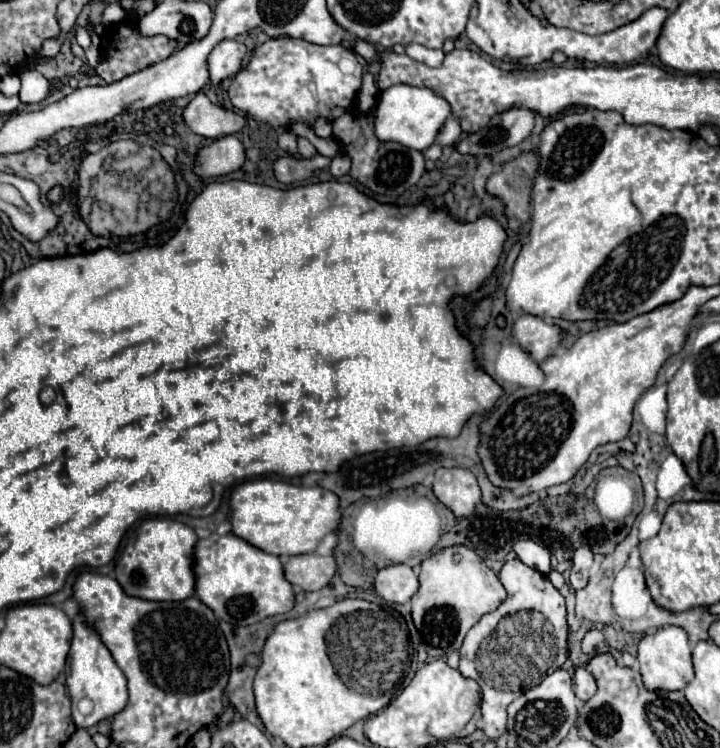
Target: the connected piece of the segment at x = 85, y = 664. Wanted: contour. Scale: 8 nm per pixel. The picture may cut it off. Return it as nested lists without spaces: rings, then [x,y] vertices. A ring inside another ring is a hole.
[[[78,614],[78,618],[74,620],[74,638],[72,638],[72,648],[68,652],[68,660],[66,660],[66,686],[72,698],[72,718],[76,722],[76,726],[80,728],[90,728],[96,726],[100,720],[108,720],[112,716],[116,716],[128,702],[128,690],[126,690],[126,676],[122,674],[122,670],[118,668],[118,664],[114,662],[112,654],[106,650],[106,646],[102,646],[102,640],[98,638],[94,628],[88,628],[84,624],[82,614]],[[82,698],[88,698],[94,708],[90,714],[80,714],[78,710],[78,702]]]

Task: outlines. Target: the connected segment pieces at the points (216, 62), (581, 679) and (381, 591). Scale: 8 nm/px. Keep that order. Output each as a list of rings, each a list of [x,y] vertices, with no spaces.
[[[222,40],[208,56],[210,84],[218,86],[224,78],[234,76],[242,66],[244,54],[246,54],[246,46],[242,42],[238,42],[238,40]]]
[[[576,668],[576,674],[574,674],[574,690],[576,690],[576,696],[586,702],[590,700],[594,694],[596,694],[596,680],[594,676],[586,670],[586,668]]]
[[[394,564],[378,570],[374,590],[386,602],[408,602],[418,592],[418,576],[406,564]]]

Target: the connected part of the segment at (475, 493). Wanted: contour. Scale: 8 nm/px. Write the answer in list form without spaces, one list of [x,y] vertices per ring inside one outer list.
[[[440,468],[432,484],[434,496],[462,520],[470,516],[480,502],[480,488],[476,476],[464,468]]]

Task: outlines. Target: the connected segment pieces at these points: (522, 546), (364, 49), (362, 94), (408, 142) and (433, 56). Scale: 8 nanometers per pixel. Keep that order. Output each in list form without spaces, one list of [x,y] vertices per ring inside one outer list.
[[[520,540],[514,544],[514,552],[526,566],[542,574],[550,572],[550,552],[542,544],[536,544],[532,540]]]
[[[356,40],[356,52],[366,58],[366,60],[378,60],[378,50],[368,44],[368,42],[362,42],[362,40]]]
[[[366,74],[364,86],[362,86],[362,90],[358,92],[358,108],[362,108],[362,110],[360,110],[362,114],[368,114],[368,112],[370,112],[370,82],[374,82],[374,76],[372,76],[372,74]]]
[[[392,86],[378,98],[374,114],[374,134],[380,142],[398,142],[406,148],[424,152],[436,140],[436,134],[448,116],[450,106],[446,106],[446,100],[438,98],[432,90],[414,86]]]
[[[408,44],[406,46],[406,54],[426,66],[440,66],[444,60],[444,52],[442,50],[430,50],[426,46],[420,44]]]

